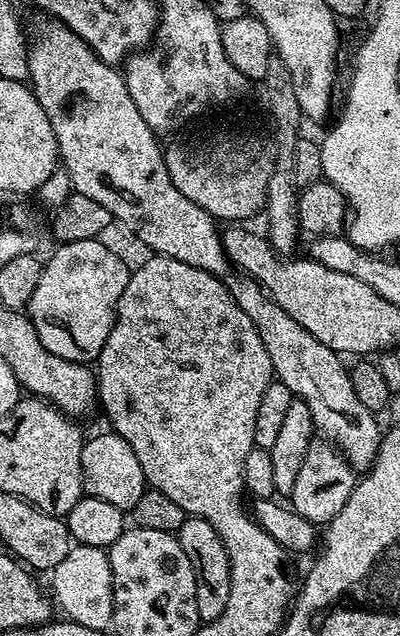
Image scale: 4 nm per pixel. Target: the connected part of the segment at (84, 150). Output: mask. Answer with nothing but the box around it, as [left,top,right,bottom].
[25,21,381,473]

